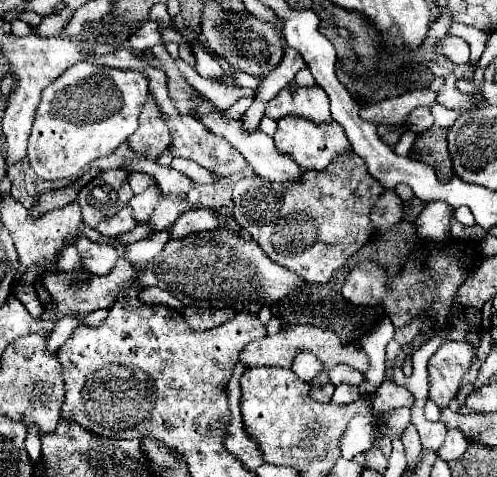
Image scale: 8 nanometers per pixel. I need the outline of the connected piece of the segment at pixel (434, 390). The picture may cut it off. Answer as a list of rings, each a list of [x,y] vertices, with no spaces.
[[[444,342],[428,360],[430,400],[438,408],[446,408],[456,396],[462,376],[476,358],[476,346],[470,342]]]

